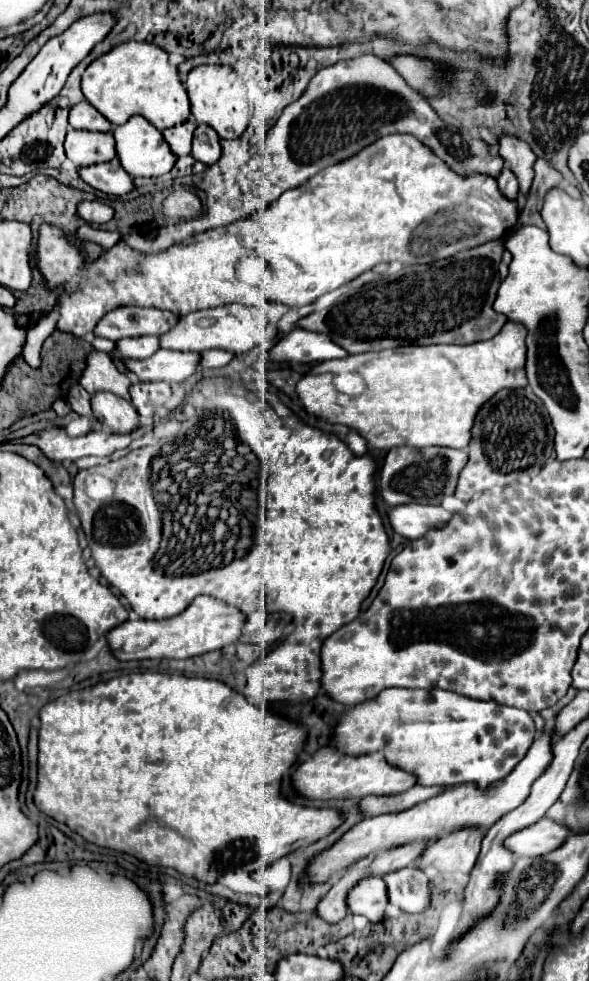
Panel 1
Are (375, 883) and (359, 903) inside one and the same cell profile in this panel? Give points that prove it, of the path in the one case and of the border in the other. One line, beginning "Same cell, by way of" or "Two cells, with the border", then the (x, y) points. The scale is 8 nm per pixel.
Same cell, by way of (369, 896)

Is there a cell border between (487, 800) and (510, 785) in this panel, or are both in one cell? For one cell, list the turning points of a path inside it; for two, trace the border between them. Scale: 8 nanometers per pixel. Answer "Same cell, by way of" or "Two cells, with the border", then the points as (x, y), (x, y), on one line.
Same cell, by way of (499, 797)

